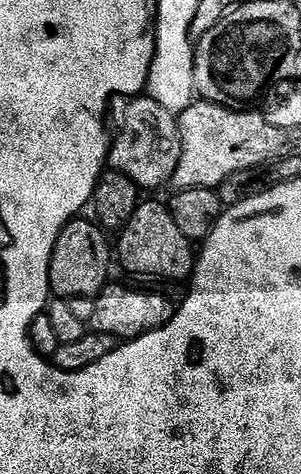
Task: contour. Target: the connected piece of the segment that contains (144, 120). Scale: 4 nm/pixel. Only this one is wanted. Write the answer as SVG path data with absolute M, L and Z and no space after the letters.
M116 97L110 103L110 127L114 134L110 139L108 163L111 170L121 171L126 177L133 179L141 192L156 191L159 187L168 187L174 173L178 169L178 161L182 157L182 140L177 116L171 111L162 109L158 101L147 97Z

